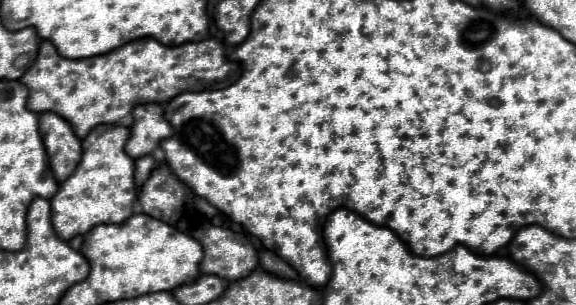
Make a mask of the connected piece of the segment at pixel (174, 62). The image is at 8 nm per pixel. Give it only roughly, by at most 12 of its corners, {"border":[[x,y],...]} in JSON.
{"border":[[142,38],[82,60],[40,44],[20,82],[32,112],[84,138],[138,104],[228,88],[216,38]]}

